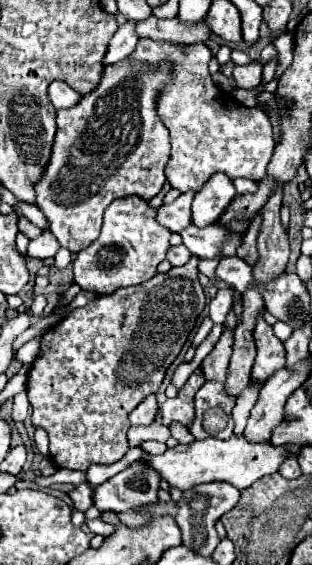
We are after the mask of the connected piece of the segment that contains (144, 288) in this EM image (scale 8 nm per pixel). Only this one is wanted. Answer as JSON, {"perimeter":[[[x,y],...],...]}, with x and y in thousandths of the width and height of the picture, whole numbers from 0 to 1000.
{"perimeter":[[[615,455],[603,462],[603,469],[590,473],[551,473],[538,483],[506,483],[494,487],[481,497],[455,501],[455,504],[436,504],[436,508],[417,508],[417,512],[378,512],[378,519],[353,522],[353,526],[308,526],[301,533],[288,533],[282,540],[256,543],[256,547],[237,547],[224,558],[212,558],[199,568],[186,568],[173,579],[160,579],[141,593],[135,593],[135,604],[128,604],[128,625],[115,632],[115,639],[103,642],[96,657],[90,657],[90,678],[83,678],[83,692],[90,692],[90,706],[96,706],[96,717],[103,717],[103,752],[122,759],[141,759],[160,773],[160,812],[173,816],[173,823],[186,830],[244,830],[244,834],[276,834],[288,823],[301,819],[321,819],[321,823],[359,823],[372,819],[378,812],[397,809],[397,802],[410,798],[410,777],[404,777],[404,763],[417,756],[417,745],[410,745],[410,735],[423,724],[436,724],[436,717],[481,696],[500,696],[506,685],[519,681],[526,674],[526,664],[532,664],[532,653],[545,650],[545,642],[571,632],[583,611],[596,607],[609,586],[622,582],[628,575],[628,565],[635,558],[647,554],[654,540],[660,540],[660,526],[654,526],[654,512],[647,504],[635,501],[635,476],[628,476],[628,465],[635,465],[635,455]]]}

